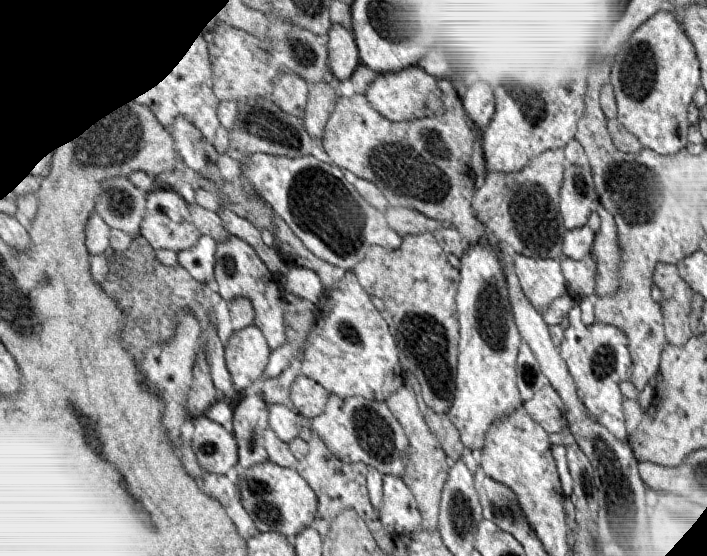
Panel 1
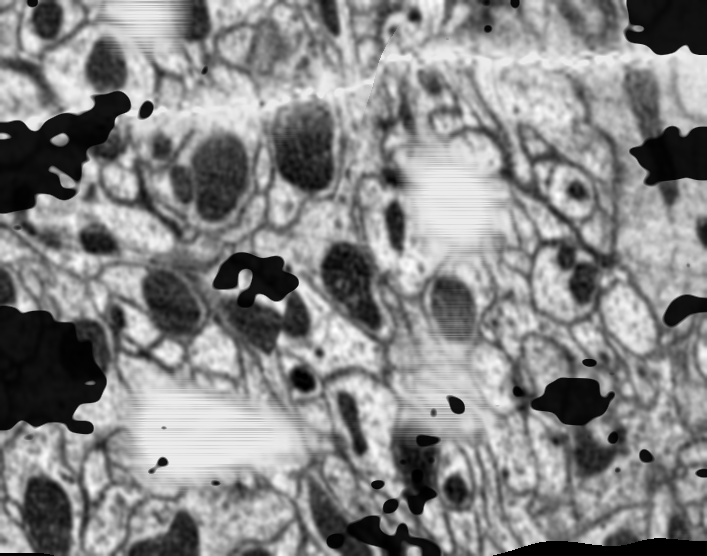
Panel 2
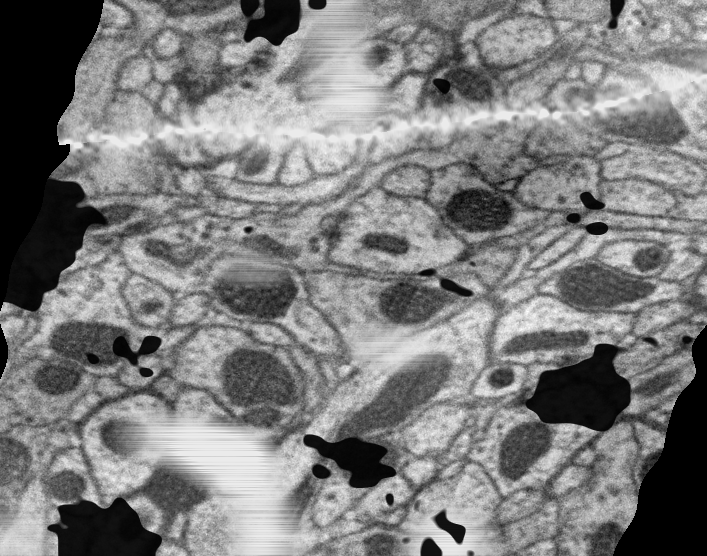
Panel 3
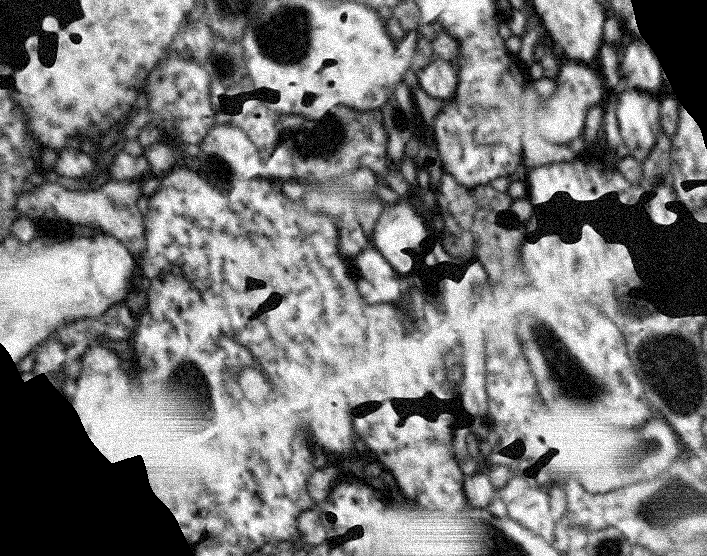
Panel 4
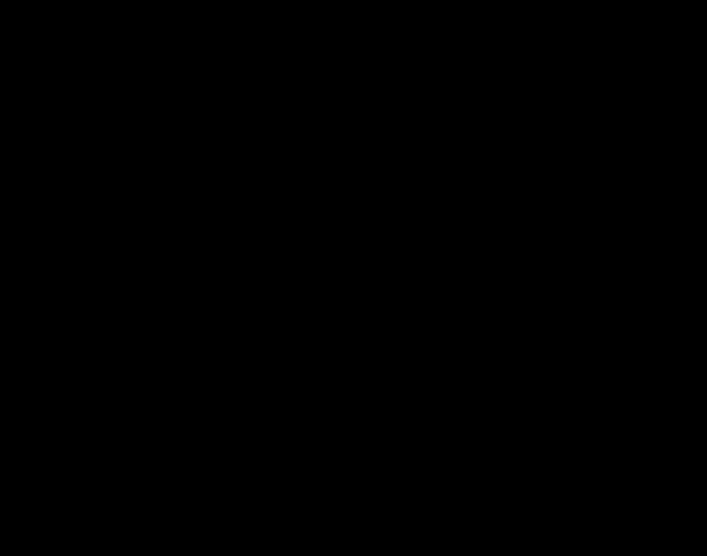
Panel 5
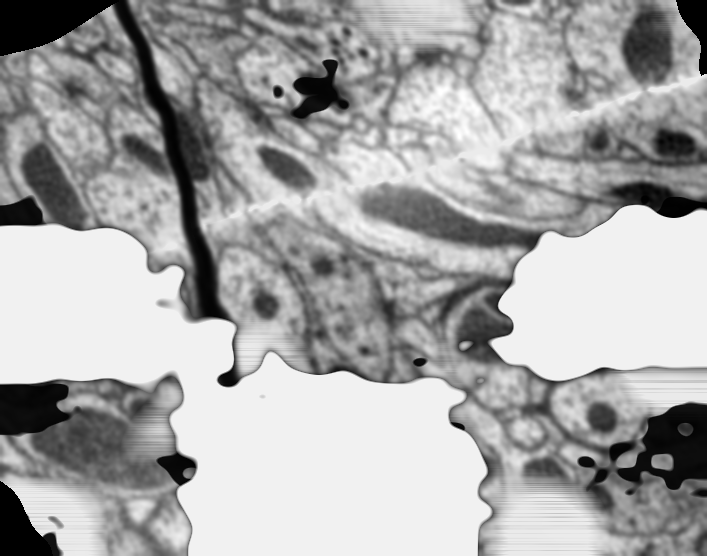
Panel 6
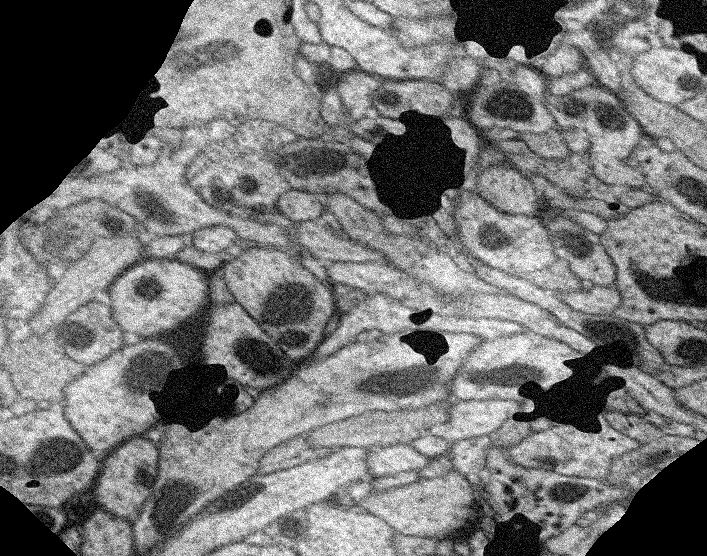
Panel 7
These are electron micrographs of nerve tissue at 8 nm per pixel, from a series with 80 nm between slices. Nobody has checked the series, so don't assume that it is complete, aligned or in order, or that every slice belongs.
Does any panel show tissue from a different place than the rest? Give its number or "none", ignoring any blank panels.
4

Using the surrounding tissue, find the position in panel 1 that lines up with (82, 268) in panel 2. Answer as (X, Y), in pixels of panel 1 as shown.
(570, 130)

